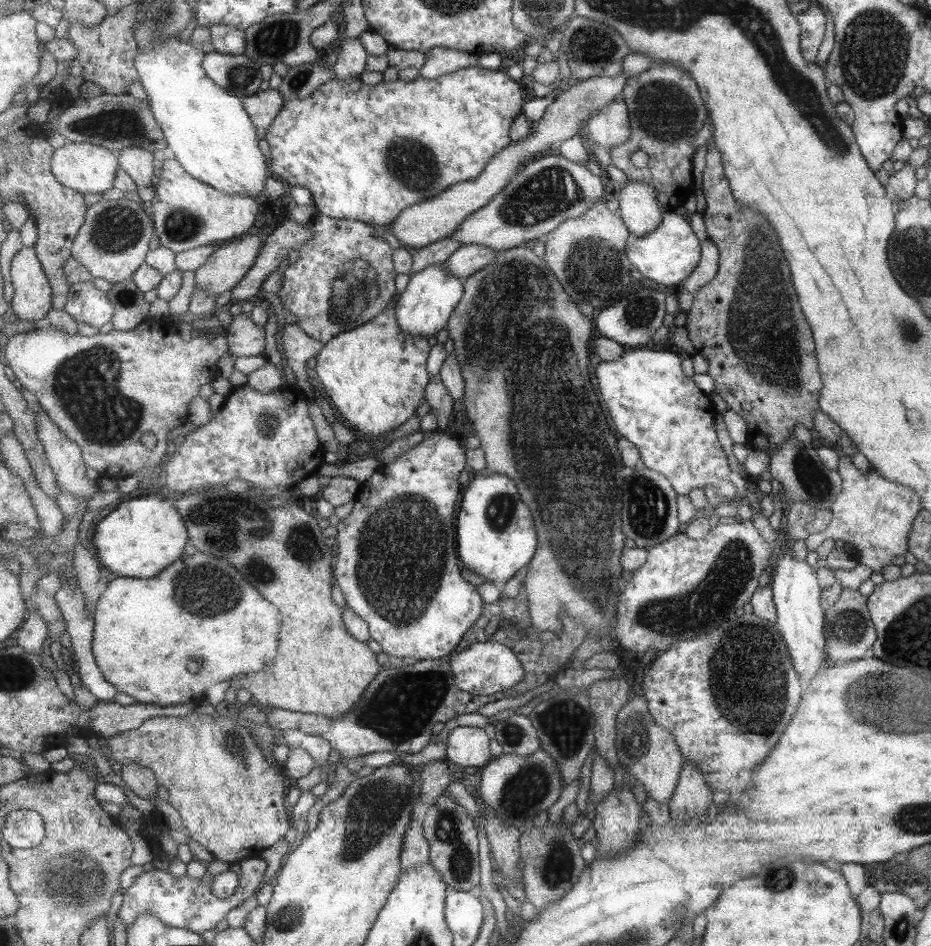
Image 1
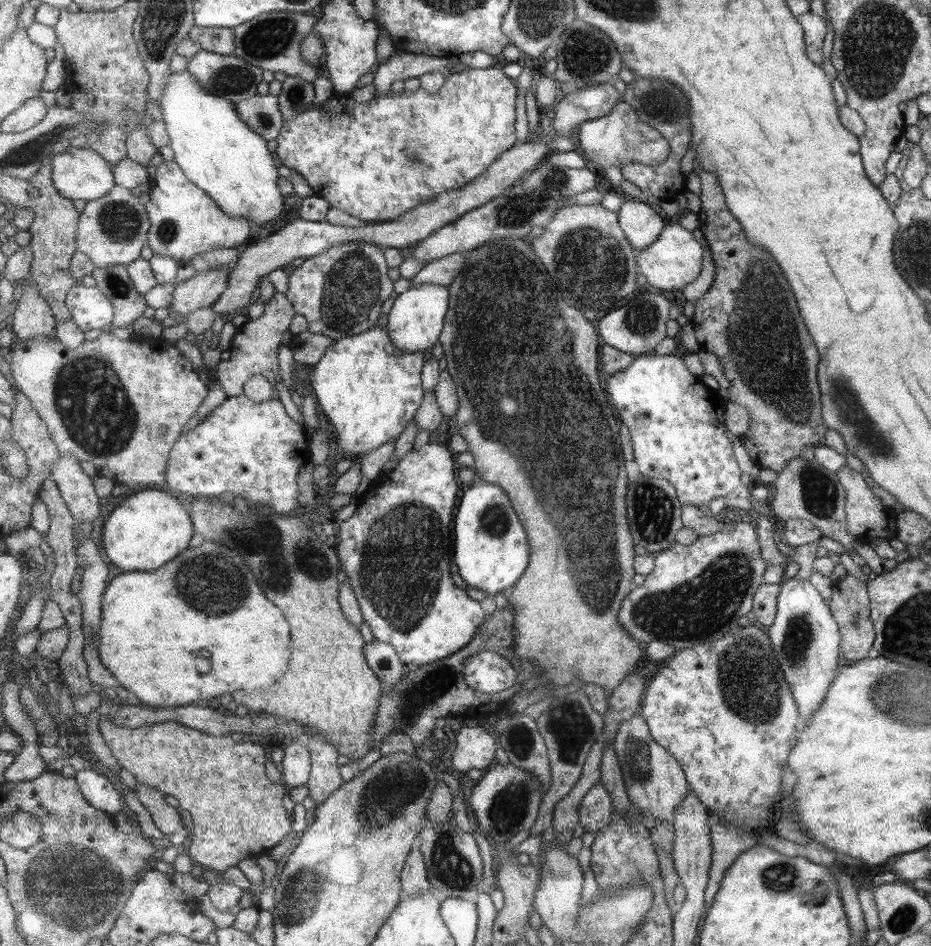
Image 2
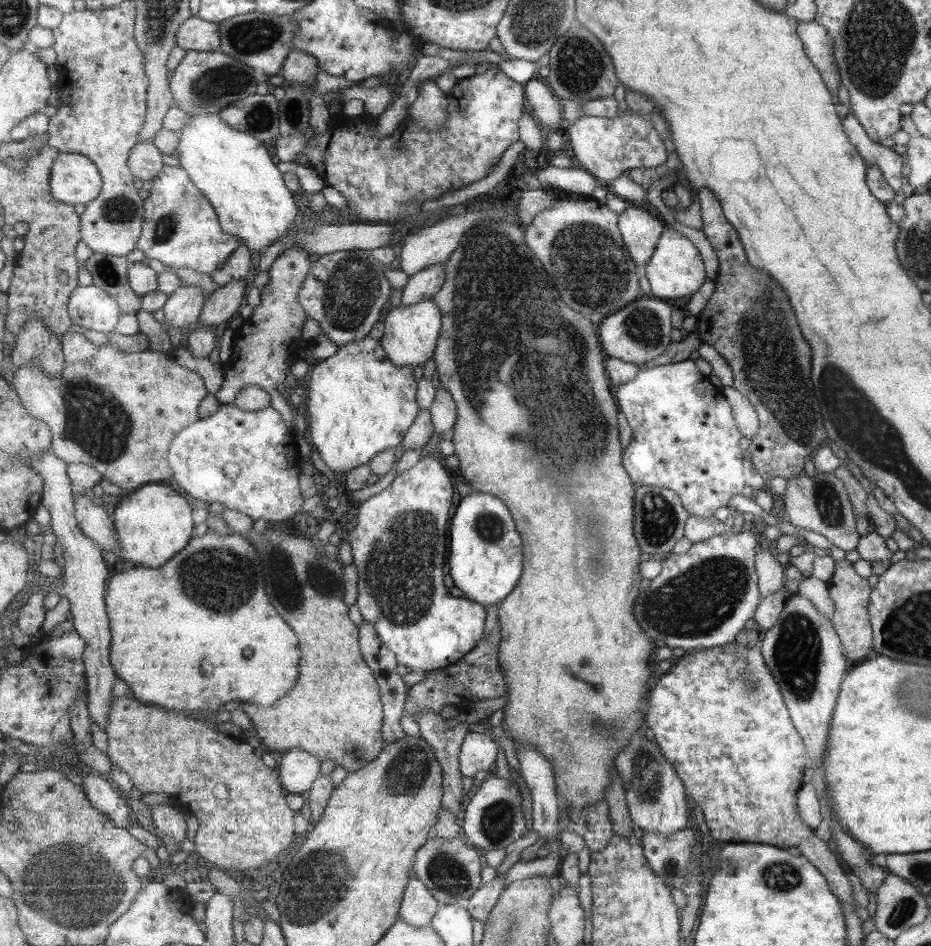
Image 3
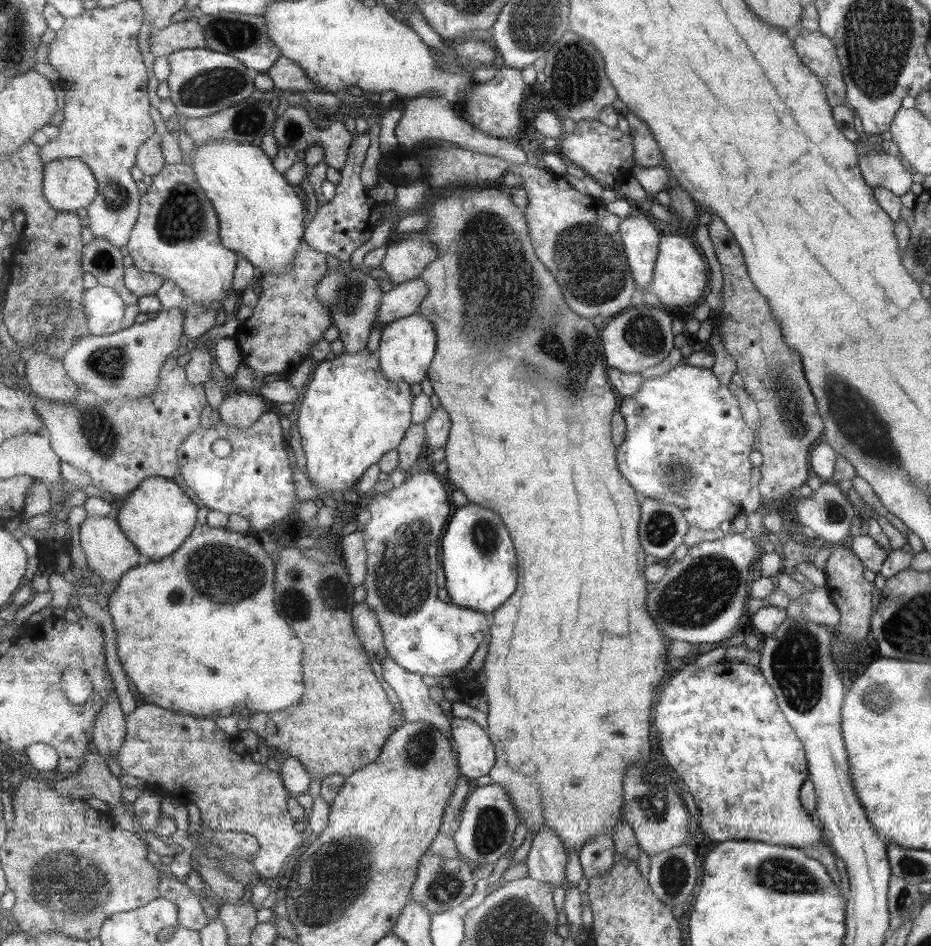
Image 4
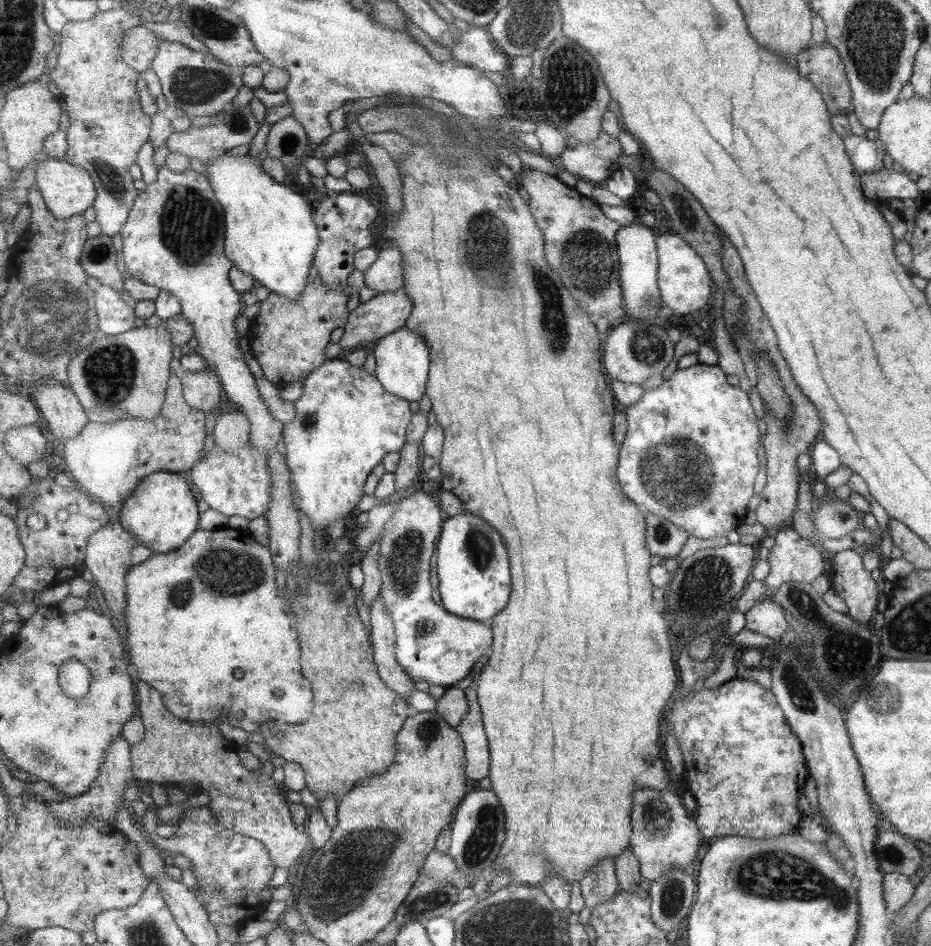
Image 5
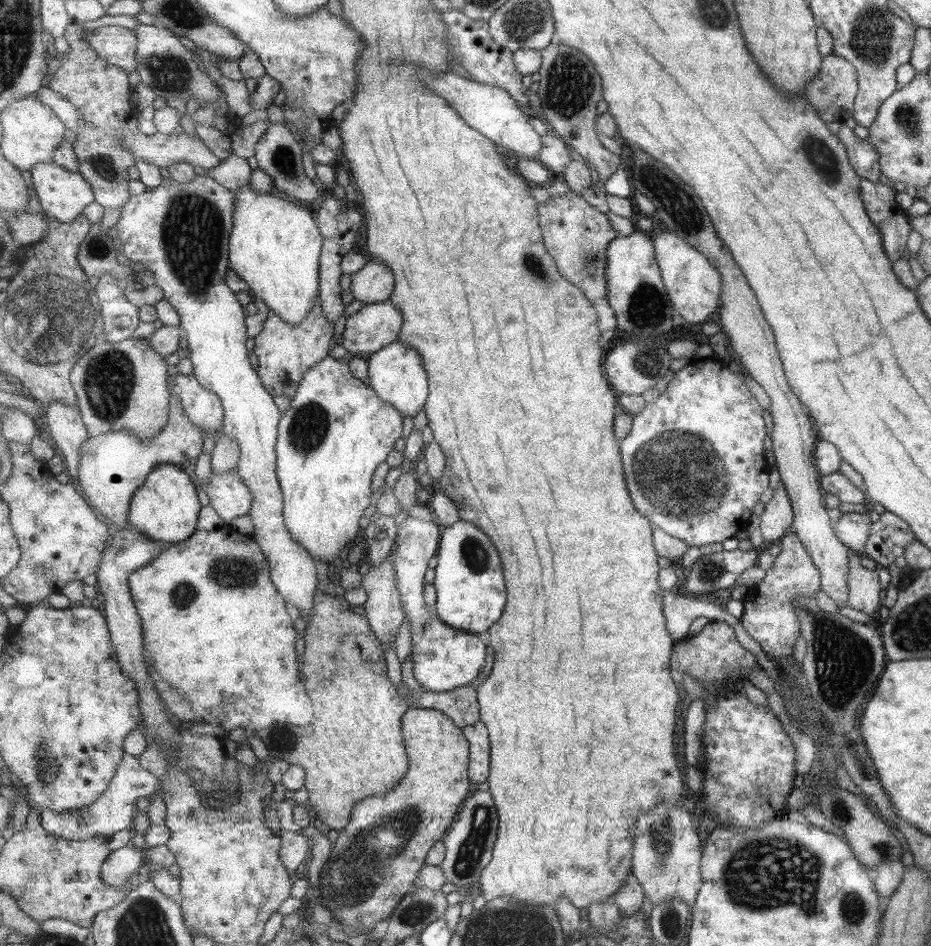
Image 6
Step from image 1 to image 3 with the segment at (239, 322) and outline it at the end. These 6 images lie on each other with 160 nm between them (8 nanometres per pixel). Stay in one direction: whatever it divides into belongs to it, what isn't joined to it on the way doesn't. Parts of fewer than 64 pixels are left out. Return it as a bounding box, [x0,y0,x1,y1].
[216,247,314,432]

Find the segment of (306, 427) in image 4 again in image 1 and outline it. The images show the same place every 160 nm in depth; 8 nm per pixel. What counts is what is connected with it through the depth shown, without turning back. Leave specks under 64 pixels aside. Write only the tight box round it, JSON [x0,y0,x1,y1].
[316,294,433,438]

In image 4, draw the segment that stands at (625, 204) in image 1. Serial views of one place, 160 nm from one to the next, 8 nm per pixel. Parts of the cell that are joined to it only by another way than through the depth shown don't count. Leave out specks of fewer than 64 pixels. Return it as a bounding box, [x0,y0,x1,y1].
[621,215,657,290]

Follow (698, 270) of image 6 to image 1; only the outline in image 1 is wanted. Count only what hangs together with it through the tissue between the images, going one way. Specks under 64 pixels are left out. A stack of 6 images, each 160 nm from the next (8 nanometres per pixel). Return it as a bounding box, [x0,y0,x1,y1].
[624,210,699,287]

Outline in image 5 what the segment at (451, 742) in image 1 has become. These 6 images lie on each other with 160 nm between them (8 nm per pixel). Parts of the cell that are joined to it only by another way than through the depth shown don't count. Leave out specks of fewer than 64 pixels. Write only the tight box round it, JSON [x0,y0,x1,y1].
[457,684,492,781]

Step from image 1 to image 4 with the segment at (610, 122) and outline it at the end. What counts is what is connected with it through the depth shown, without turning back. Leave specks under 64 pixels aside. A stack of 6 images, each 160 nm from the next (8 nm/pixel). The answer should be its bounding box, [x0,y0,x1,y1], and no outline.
[559,120,633,189]

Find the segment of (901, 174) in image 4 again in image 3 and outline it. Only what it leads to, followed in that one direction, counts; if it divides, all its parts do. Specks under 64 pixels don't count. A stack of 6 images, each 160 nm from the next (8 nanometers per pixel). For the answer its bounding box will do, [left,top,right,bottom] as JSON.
[842,112,906,193]

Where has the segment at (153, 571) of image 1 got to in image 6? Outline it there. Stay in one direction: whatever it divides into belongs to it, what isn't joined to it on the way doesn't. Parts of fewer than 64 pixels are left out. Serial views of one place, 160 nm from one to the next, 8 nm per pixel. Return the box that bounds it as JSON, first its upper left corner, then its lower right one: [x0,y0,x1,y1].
[129,464,201,546]

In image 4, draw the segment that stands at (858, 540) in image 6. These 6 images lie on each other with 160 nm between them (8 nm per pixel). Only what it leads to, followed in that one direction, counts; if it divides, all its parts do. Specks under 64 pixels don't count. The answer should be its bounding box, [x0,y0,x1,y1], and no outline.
[795,481,857,546]

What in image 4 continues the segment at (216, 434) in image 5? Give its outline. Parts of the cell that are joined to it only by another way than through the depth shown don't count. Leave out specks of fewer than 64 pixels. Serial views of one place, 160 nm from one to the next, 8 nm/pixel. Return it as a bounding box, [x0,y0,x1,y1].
[218,392,273,430]

